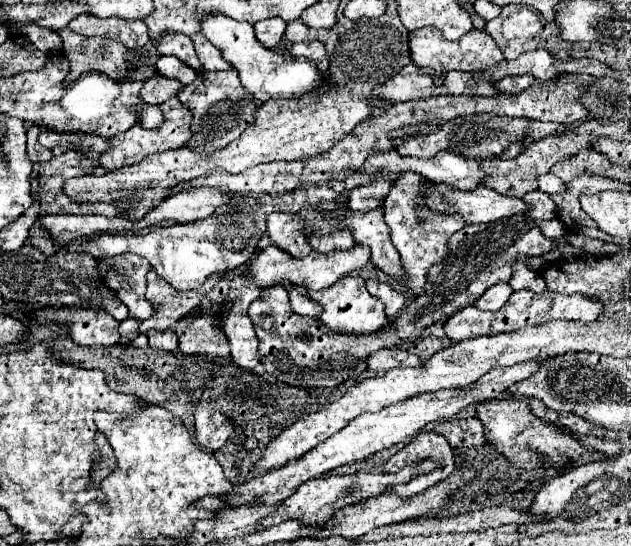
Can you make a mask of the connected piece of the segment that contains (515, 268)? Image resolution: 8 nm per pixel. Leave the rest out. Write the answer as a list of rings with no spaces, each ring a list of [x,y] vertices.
[[[516,260],[516,264],[512,264],[512,278],[508,284],[512,286],[512,290],[522,290],[522,288],[528,288],[532,292],[544,292],[546,290],[544,280],[520,260]]]

